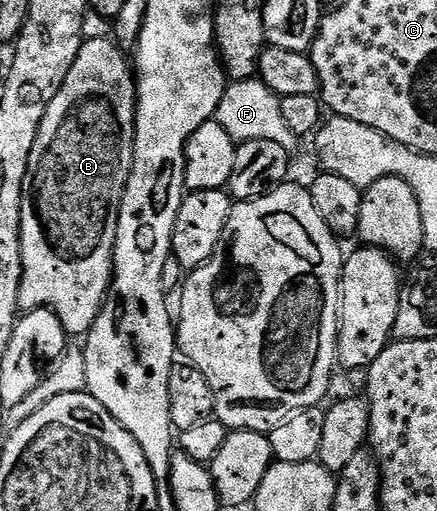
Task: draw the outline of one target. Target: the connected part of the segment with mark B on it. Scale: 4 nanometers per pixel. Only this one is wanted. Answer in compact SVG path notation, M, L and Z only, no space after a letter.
M101 37L91 41L83 40L80 55L76 55L76 63L72 63L72 71L68 71L68 79L64 79L64 87L56 91L56 99L48 103L48 111L44 111L44 119L40 123L40 131L36 131L36 143L32 143L32 159L28 159L28 167L32 171L50 169L50 181L46 177L31 175L26 178L26 200L22 202L22 262L24 275L20 283L19 310L45 309L49 307L58 314L64 331L71 338L81 338L90 332L98 312L110 292L110 279L114 276L114 248L116 247L116 227L118 226L118 205L122 202L124 187L128 183L128 175L134 158L134 111L138 104L138 86L135 74L126 66L127 54L110 37Z

